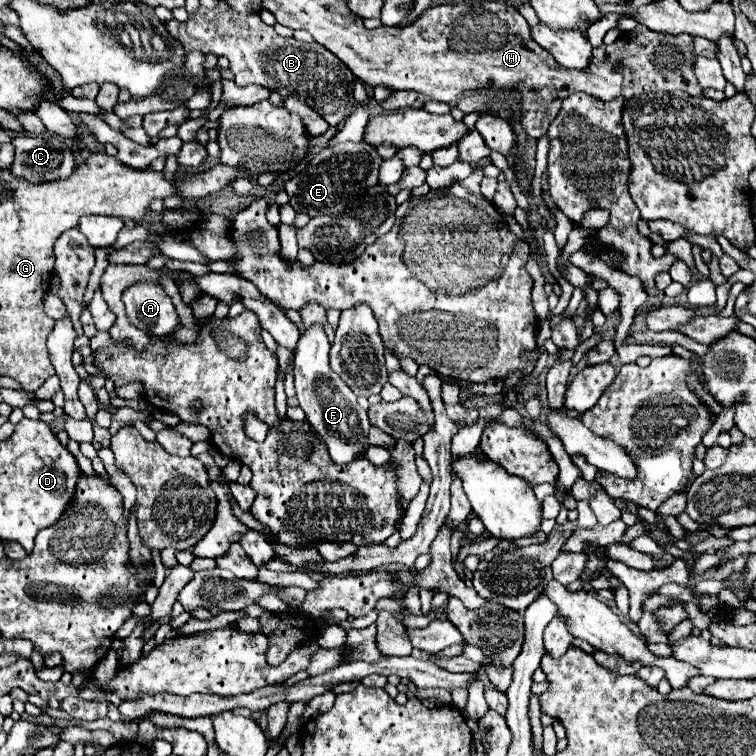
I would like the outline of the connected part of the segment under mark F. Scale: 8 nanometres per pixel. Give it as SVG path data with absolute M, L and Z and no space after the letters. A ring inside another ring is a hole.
M320 324L308 328L294 350L294 384L300 408L306 412L306 420L326 444L334 464L350 464L368 448L370 422L366 410L356 402L356 394L342 382L342 378L328 364L330 342Z

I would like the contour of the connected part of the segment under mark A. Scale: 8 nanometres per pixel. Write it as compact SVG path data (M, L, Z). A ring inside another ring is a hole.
M138 282L122 294L122 302L128 320L150 336L170 336L182 326L172 298L160 284Z

